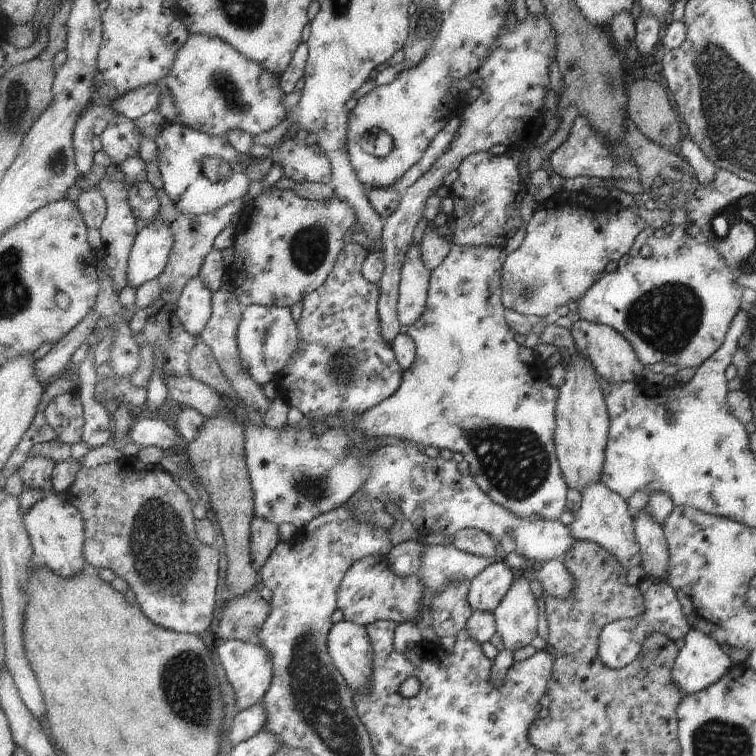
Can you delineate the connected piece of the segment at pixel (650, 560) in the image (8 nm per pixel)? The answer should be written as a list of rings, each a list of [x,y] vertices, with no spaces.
[[[645,508],[632,518],[632,529],[644,575],[662,579],[666,575],[668,554],[660,524]]]

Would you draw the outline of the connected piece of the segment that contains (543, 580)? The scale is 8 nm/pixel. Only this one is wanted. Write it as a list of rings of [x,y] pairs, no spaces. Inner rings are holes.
[[[559,559],[536,565],[530,578],[537,590],[546,590],[547,594],[558,599],[568,599],[574,591],[573,577]]]

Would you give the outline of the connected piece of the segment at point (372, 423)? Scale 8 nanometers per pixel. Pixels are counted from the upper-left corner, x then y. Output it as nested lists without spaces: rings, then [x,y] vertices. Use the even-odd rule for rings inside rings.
[[[451,243],[449,256],[435,270],[432,270],[426,311],[417,323],[408,327],[407,334],[411,335],[416,344],[417,360],[414,366],[404,371],[402,386],[399,387],[399,390],[389,399],[363,413],[355,428],[366,438],[394,436],[405,441],[412,441],[415,445],[423,444],[426,447],[435,447],[439,450],[449,449],[459,452],[468,463],[469,474],[477,481],[482,491],[486,492],[497,504],[503,505],[507,510],[524,519],[557,521],[559,515],[566,510],[567,498],[565,494],[567,494],[568,488],[558,467],[556,454],[553,454],[553,428],[555,428],[555,414],[553,414],[555,408],[553,406],[556,403],[557,390],[547,384],[546,361],[535,356],[533,349],[525,348],[524,344],[517,344],[516,332],[510,327],[507,320],[507,308],[502,301],[502,270],[508,256],[503,247],[461,246]]]

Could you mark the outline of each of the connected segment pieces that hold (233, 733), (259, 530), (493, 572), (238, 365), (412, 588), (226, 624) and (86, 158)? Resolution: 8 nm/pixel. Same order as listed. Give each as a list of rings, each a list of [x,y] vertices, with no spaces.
[[[257,703],[242,710],[235,716],[233,724],[229,726],[227,742],[233,747],[240,742],[249,740],[266,728],[267,721],[268,716],[263,703]]]
[[[257,517],[252,524],[251,554],[258,572],[280,543],[280,528],[277,523]]]
[[[504,558],[495,561],[485,571],[481,572],[470,582],[470,591],[468,594],[469,602],[474,610],[494,612],[494,610],[502,603],[507,592],[510,591],[511,585],[514,583],[514,578],[518,574],[513,574],[509,566],[504,561]]]
[[[222,286],[212,294],[212,317],[209,319],[205,330],[200,334],[200,338],[212,348],[212,352],[219,361],[225,376],[239,393],[240,400],[245,406],[254,408],[254,411],[261,413],[263,416],[271,408],[273,400],[263,395],[263,387],[257,384],[257,381],[246,372],[239,356],[238,328],[242,322],[243,309],[244,307],[234,295],[231,287]]]
[[[369,555],[364,559],[358,560],[353,567],[347,571],[342,580],[338,592],[338,608],[341,609],[347,620],[355,621],[360,625],[369,626],[377,621],[395,621],[399,625],[401,623],[413,623],[416,619],[421,619],[423,607],[424,584],[420,574],[400,577],[392,571],[389,555]]]
[[[259,590],[233,598],[224,609],[215,630],[217,637],[228,641],[241,639],[250,643],[257,642],[262,626],[271,612],[270,601],[259,595]]]
[[[94,101],[83,113],[79,119],[74,132],[74,147],[76,148],[76,160],[80,178],[85,178],[93,168],[93,156],[95,156],[95,148],[93,148],[93,140],[95,140],[95,120],[104,118],[109,122],[115,116],[119,115],[114,112],[111,106],[105,107],[100,102]]]

